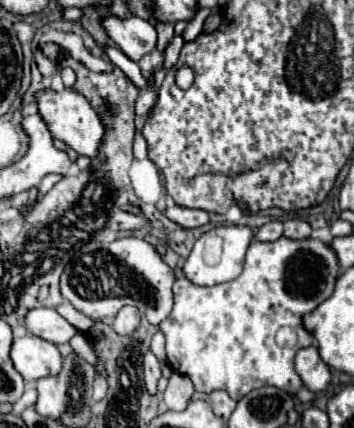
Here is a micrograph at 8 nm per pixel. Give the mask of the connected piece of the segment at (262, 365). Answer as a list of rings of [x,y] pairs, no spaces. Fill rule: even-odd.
[[[287,237],[273,243],[253,241],[245,255],[243,273],[229,283],[201,287],[187,277],[179,277],[173,285],[173,311],[159,325],[167,337],[169,365],[175,373],[187,375],[195,391],[223,389],[235,401],[267,385],[297,395],[303,381],[295,371],[295,355],[313,343],[301,317],[333,293],[337,277],[335,253],[325,243],[317,239],[291,241]],[[285,325],[293,327],[299,337],[291,349],[275,343],[277,329]]]

